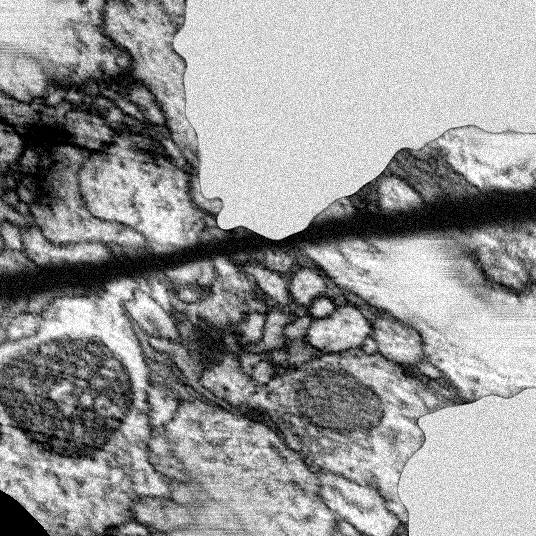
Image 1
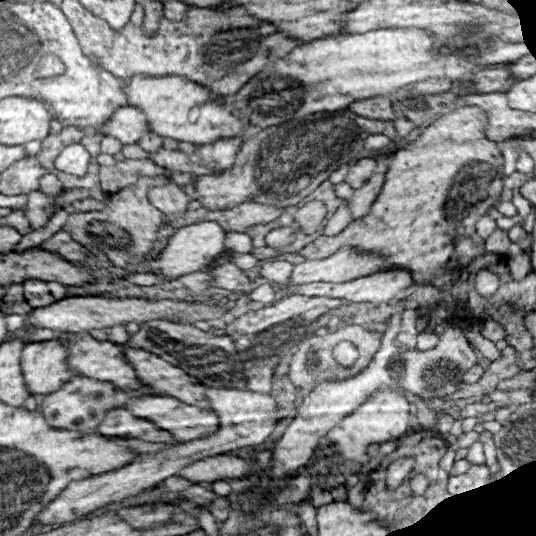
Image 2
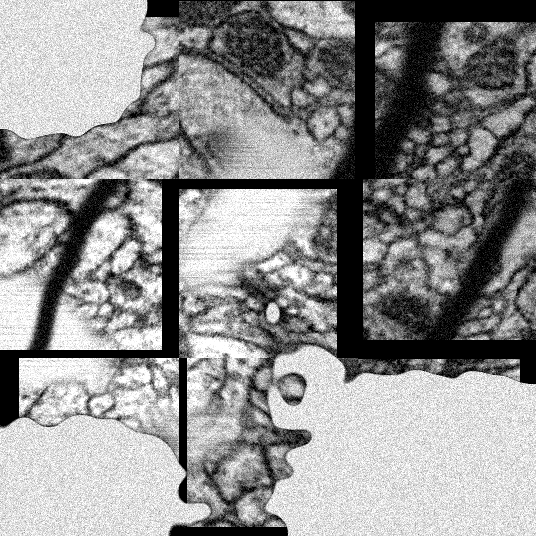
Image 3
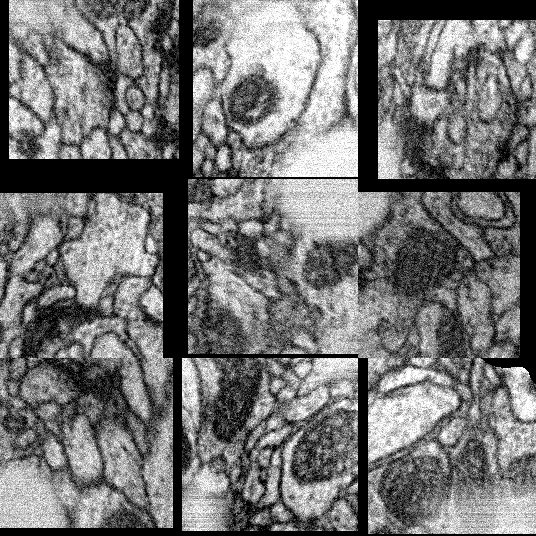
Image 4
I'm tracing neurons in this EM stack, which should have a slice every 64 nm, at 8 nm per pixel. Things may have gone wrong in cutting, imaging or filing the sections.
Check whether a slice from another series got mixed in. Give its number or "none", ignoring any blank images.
1

